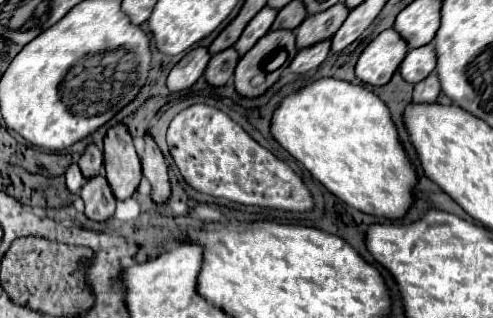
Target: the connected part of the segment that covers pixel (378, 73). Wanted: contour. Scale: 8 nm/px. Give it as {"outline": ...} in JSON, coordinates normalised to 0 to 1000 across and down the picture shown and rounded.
{"outline":[[[797,94],[773,101],[728,176],[720,233],[736,264],[781,270],[826,170],[826,132]]]}

